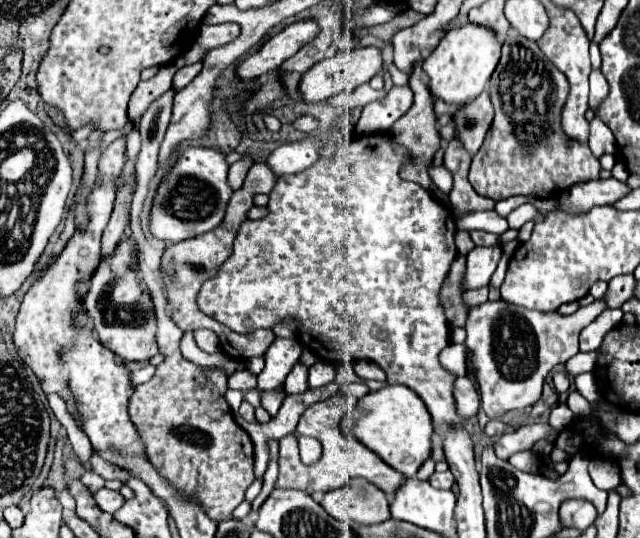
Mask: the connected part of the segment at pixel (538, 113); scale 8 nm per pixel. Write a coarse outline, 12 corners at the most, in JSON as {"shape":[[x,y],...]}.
{"shape":[[508,35],[470,183],[494,201],[600,179],[566,77]]}

